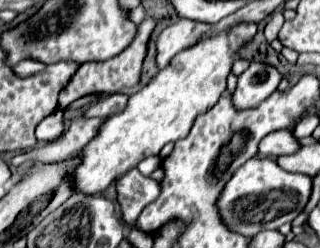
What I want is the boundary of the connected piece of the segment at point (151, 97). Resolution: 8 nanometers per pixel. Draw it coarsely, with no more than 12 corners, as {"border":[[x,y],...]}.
{"border":[[246,23],[178,53],[78,153],[102,193],[226,89]]}

